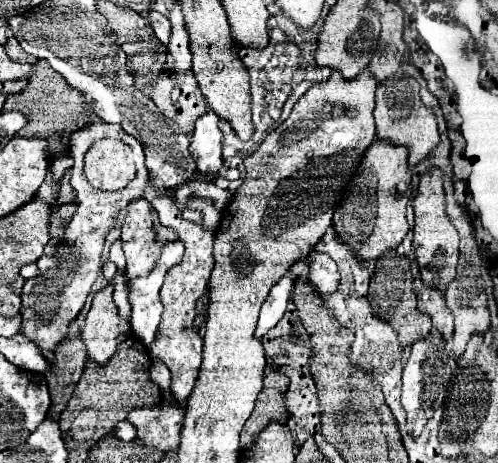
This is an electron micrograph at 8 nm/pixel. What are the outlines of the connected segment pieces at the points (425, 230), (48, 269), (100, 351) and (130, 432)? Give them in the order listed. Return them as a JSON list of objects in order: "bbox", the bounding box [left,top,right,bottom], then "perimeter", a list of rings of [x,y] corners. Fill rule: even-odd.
[{"bbox":[412,168,458,290],"perimeter":[[[434,168],[422,174],[418,194],[412,202],[414,214],[416,214],[416,226],[414,226],[414,244],[416,244],[416,262],[420,266],[420,274],[424,284],[440,286],[440,290],[446,288],[446,284],[456,274],[458,264],[458,232],[450,218],[446,216],[446,196],[444,196],[444,174],[442,170]]]},{"bbox":[22,122,150,352],"perimeter":[[[94,122],[92,126],[86,126],[78,132],[74,132],[70,138],[70,154],[76,160],[74,168],[72,168],[70,184],[78,198],[78,210],[72,216],[70,226],[66,228],[66,238],[58,246],[58,252],[54,256],[42,256],[38,260],[40,276],[26,280],[24,290],[22,290],[22,308],[24,308],[22,310],[24,312],[22,332],[26,336],[30,336],[42,350],[50,350],[50,352],[56,352],[56,346],[64,340],[70,322],[80,314],[80,310],[86,302],[86,296],[90,292],[90,286],[94,284],[94,280],[100,274],[104,240],[106,240],[106,234],[110,232],[110,228],[116,226],[118,212],[122,208],[126,208],[130,200],[134,200],[138,196],[142,198],[150,184],[150,176],[144,166],[142,144],[138,140],[134,140],[130,134],[126,134],[118,124]],[[104,136],[122,136],[122,142],[128,144],[134,152],[138,152],[138,162],[142,166],[142,168],[138,166],[136,178],[126,188],[122,188],[118,192],[104,192],[104,190],[92,188],[92,184],[84,176],[84,152],[92,146],[92,142],[96,142]]]},{"bbox":[80,284,132,364],"perimeter":[[[108,284],[94,294],[92,308],[86,316],[84,326],[80,328],[82,340],[88,348],[88,360],[94,360],[98,364],[106,364],[116,352],[116,346],[132,334],[130,320],[122,320],[118,316],[112,292],[114,286]]]},{"bbox":[114,420,136,442],"perimeter":[[[124,420],[124,422],[116,424],[116,428],[114,428],[114,436],[118,436],[118,440],[128,442],[128,440],[132,440],[132,438],[136,436],[136,428],[130,426],[130,424]]]}]

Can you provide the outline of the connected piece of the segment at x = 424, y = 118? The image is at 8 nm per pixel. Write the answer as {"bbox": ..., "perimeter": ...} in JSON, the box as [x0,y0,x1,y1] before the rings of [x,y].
{"bbox":[374,74,440,166],"perimeter":[[[394,74],[388,80],[384,80],[382,84],[378,84],[378,90],[376,90],[376,108],[374,108],[376,134],[380,138],[390,140],[392,144],[406,146],[410,150],[410,156],[408,156],[410,166],[416,166],[418,162],[422,162],[428,156],[428,152],[432,148],[436,148],[438,142],[440,142],[436,114],[432,112],[432,108],[428,108],[424,104],[410,104],[410,102],[416,100],[414,98],[416,90],[420,90],[420,84],[412,76]]]}

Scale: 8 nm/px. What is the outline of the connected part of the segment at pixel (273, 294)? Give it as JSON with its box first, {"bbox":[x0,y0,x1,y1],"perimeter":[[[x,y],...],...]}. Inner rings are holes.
{"bbox":[256,272,294,336],"perimeter":[[[290,272],[274,284],[274,288],[270,290],[270,294],[260,310],[260,320],[258,320],[258,330],[256,330],[258,336],[264,336],[270,328],[274,328],[280,322],[280,318],[286,312],[286,304],[290,300],[292,286],[294,286],[294,278]]]}

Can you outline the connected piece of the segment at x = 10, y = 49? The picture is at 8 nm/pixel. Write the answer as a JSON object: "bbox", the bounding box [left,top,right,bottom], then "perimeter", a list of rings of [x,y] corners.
{"bbox":[6,38,36,64],"perimeter":[[[8,38],[8,42],[6,42],[6,54],[14,60],[14,62],[28,62],[28,64],[34,64],[36,62],[36,58],[34,56],[28,56],[22,48],[20,48],[20,44],[18,44],[18,40],[14,40],[14,38]]]}

